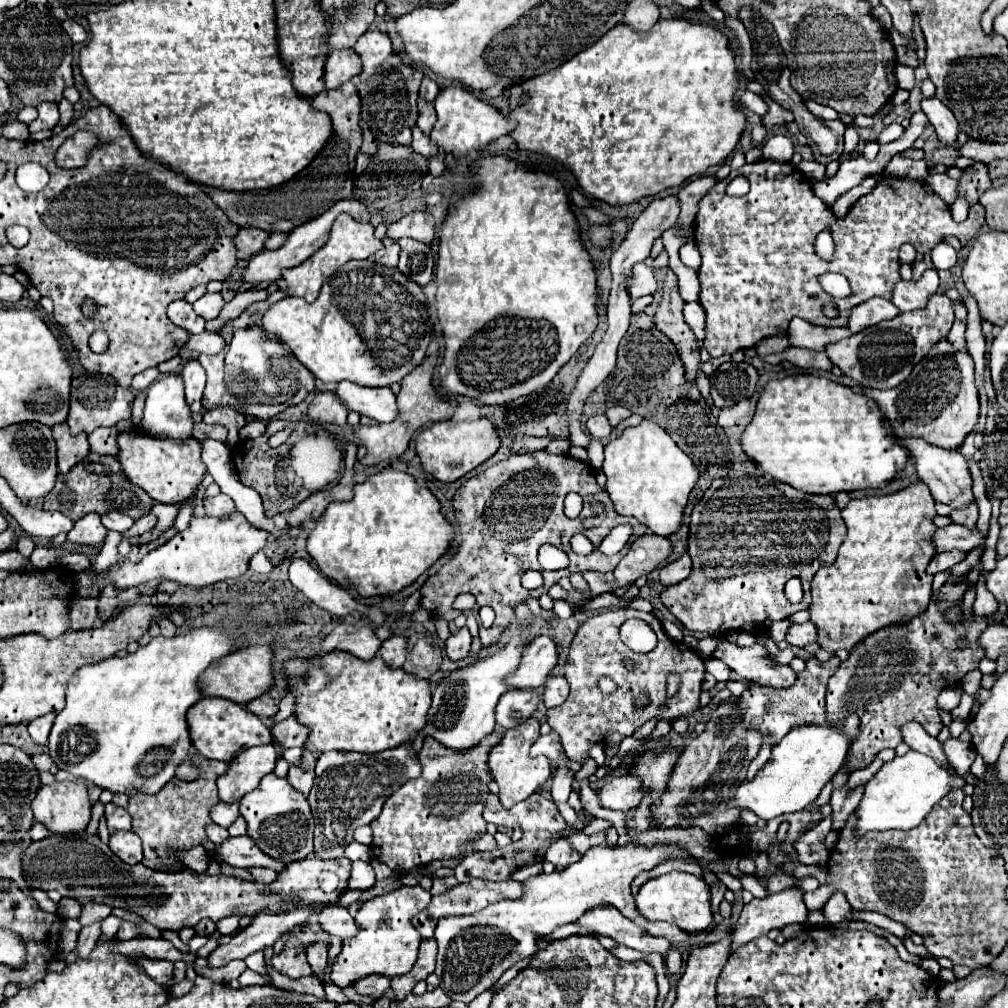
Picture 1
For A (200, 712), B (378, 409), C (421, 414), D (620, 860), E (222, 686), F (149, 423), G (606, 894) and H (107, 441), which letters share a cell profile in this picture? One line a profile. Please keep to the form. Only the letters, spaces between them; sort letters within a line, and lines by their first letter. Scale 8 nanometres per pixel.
A
B
C
D G
E
F
H

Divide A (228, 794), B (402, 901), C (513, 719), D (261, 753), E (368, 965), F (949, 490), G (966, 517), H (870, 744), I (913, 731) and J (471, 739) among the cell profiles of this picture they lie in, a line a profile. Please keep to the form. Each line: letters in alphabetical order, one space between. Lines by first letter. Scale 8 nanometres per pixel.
A D
B E
C
F
G
H
I
J

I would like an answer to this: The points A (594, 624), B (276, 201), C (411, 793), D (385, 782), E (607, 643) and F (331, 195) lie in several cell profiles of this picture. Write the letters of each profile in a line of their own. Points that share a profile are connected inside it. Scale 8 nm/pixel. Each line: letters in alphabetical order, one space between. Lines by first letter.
A E
B F
C
D

